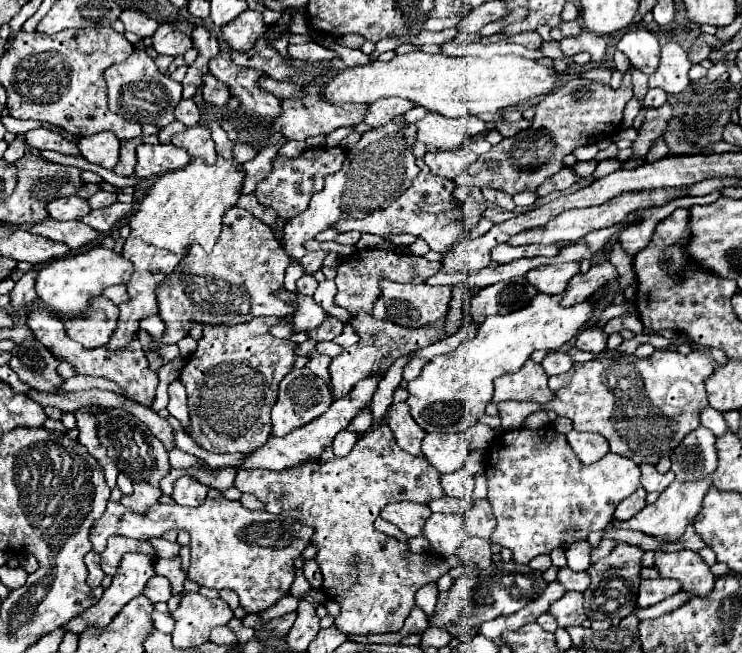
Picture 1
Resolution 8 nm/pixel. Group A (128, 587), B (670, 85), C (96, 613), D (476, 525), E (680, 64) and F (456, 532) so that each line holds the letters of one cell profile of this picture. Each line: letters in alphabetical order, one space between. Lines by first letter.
A C
B E
D
F

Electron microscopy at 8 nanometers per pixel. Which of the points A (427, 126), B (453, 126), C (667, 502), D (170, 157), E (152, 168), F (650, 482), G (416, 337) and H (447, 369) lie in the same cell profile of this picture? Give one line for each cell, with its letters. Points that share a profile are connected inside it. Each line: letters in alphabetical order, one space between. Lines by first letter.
A B
C
D E
F
G
H

